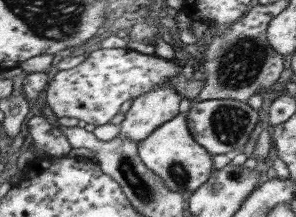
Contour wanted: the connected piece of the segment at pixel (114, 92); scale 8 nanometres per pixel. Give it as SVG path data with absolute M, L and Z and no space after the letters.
M99 48L80 65L61 70L54 75L46 89L46 103L56 113L56 117L74 117L95 126L106 125L114 115L118 115L120 106L130 99L136 99L145 93L162 87L166 81L174 83L174 89L186 99L195 103L202 91L204 79L191 77L189 69L175 60L166 60L155 54L142 54L130 48Z

